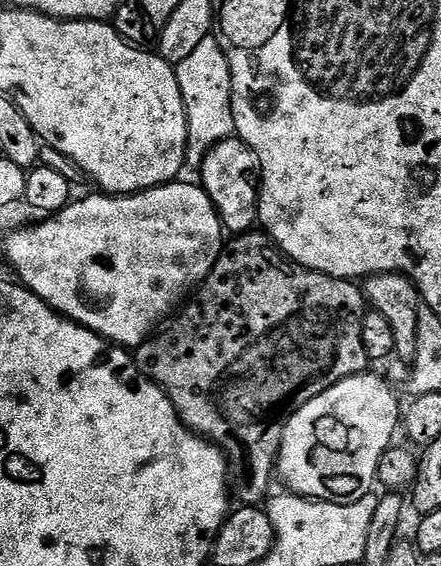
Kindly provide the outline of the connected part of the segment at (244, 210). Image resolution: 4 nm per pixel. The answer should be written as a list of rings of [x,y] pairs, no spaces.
[[[228,137],[210,151],[199,170],[199,184],[221,216],[221,224],[230,234],[248,233],[258,224],[257,194],[259,192],[259,166],[257,157],[244,141]]]

